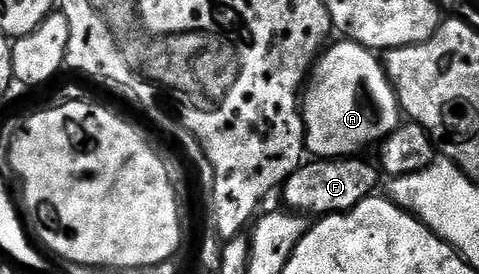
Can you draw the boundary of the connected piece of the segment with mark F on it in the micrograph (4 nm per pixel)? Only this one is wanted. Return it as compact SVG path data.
M345 158L345 159L312 159L307 163L301 164L299 169L294 171L294 175L290 175L282 186L282 194L284 193L284 201L289 210L297 215L307 215L312 219L327 217L333 213L348 213L358 203L362 203L362 199L373 196L377 192L376 184L379 183L382 173L375 164L370 165L364 159Z

